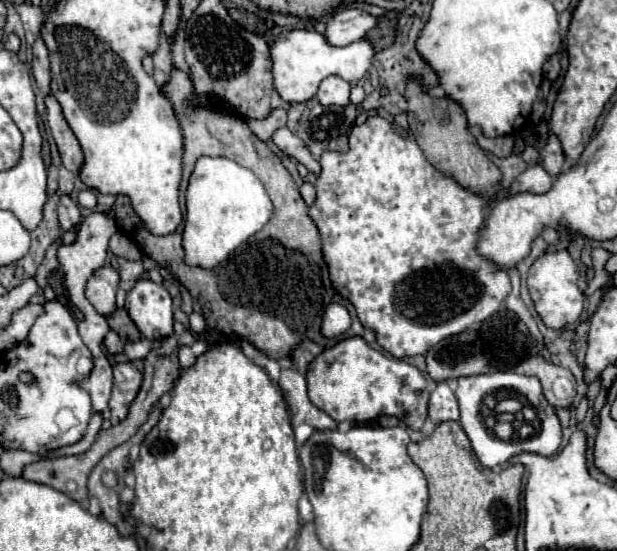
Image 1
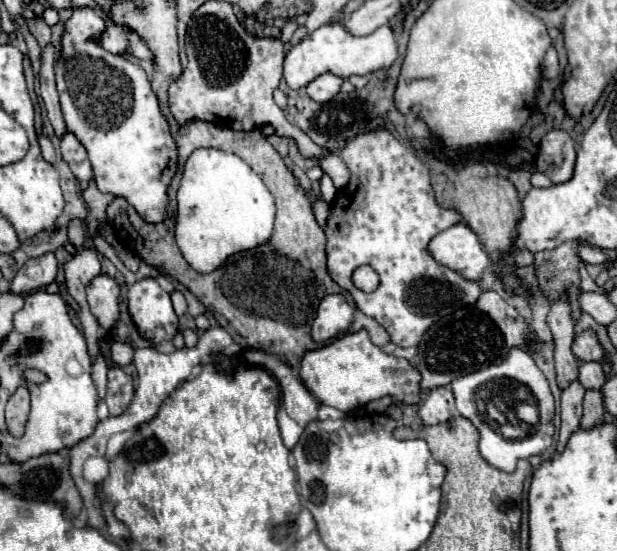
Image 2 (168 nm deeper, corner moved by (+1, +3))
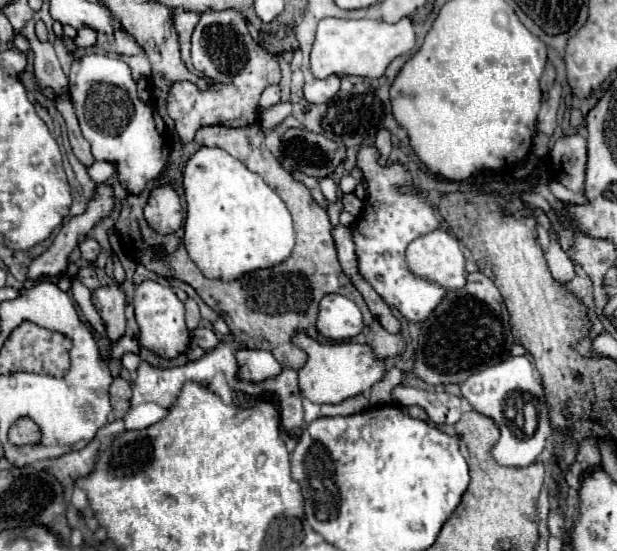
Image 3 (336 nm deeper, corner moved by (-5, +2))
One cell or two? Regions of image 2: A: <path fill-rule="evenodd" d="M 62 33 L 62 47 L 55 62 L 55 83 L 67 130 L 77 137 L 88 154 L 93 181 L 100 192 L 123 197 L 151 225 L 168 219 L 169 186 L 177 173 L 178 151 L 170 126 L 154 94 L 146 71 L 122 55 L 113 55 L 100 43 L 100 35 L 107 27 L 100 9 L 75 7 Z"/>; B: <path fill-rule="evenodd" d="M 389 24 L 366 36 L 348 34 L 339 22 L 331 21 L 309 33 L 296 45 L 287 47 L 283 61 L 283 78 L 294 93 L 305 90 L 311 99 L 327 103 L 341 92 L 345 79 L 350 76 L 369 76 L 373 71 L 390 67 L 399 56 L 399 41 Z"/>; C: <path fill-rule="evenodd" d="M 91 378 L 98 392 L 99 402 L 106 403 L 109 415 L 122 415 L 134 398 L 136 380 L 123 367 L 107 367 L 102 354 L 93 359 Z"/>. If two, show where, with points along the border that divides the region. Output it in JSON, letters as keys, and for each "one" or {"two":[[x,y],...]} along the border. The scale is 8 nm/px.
{"A":"one","B":{"two":[[344,79],[332,72],[324,72],[316,77],[305,89]]},"C":{"two":[[108,367],[106,369],[105,401]]}}

